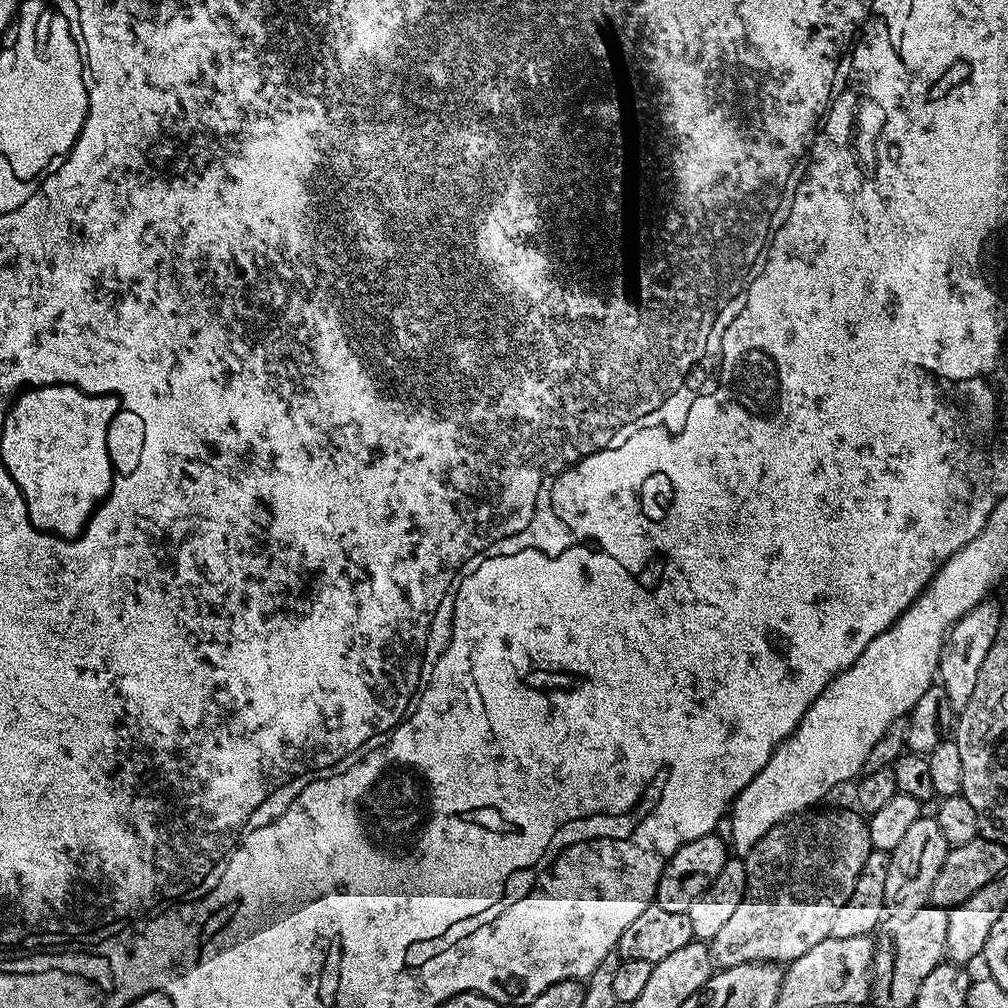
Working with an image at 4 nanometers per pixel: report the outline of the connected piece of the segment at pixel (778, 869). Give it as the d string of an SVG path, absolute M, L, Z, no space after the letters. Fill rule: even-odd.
M844 808L816 811L820 810L809 810L791 820L783 820L743 857L746 870L744 897L738 902L738 910L734 910L734 915L710 942L712 963L717 969L743 964L787 966L831 936L838 909L850 894L854 894L854 882L858 882L858 874L862 874L862 866L866 866L866 858L874 849L867 819L859 811L847 812Z

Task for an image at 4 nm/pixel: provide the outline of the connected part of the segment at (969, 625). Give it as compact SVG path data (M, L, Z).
M992 598L983 600L978 606L974 606L974 610L967 612L957 624L952 625L947 638L944 639L944 645L940 647L938 682L946 690L947 697L950 698L950 706L953 713L959 714L966 706L966 702L970 702L970 694L974 694L974 686L978 683L978 670L982 670L982 662L986 658L986 654L990 654L990 646L996 637L1002 611L1001 605L996 605L994 600Z

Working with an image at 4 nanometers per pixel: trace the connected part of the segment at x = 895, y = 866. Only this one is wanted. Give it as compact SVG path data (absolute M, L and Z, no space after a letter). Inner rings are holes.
M921 815L889 855L883 894L885 905L905 915L925 907L928 904L929 890L934 884L934 879L937 878L938 870L941 869L949 847L935 817Z

